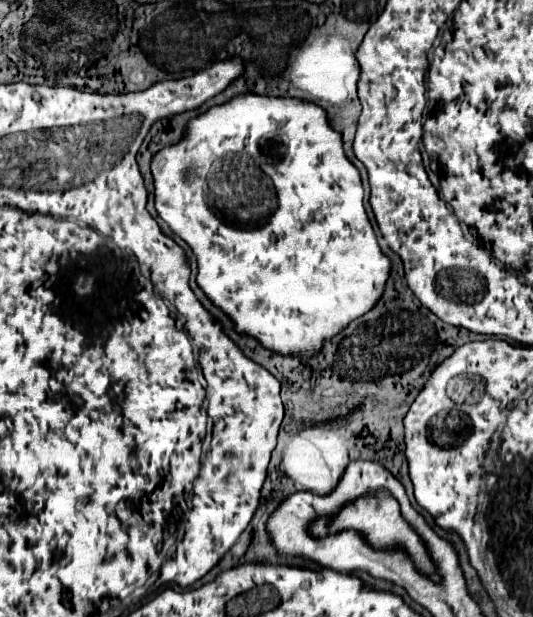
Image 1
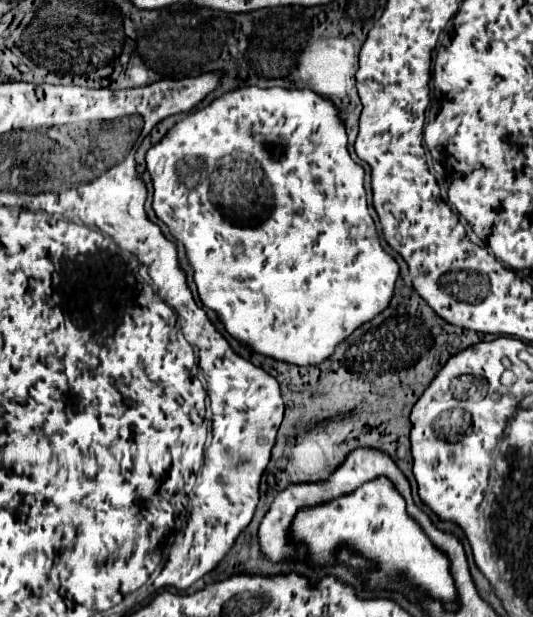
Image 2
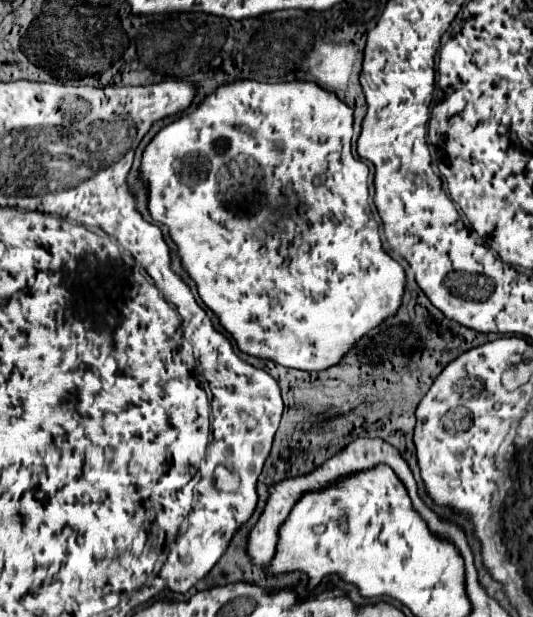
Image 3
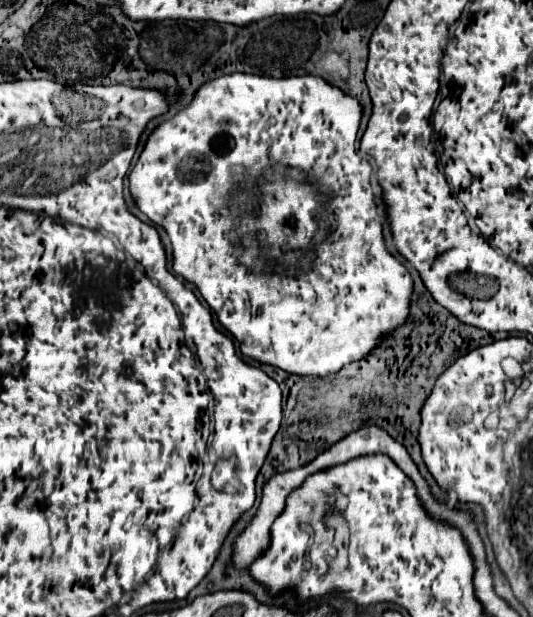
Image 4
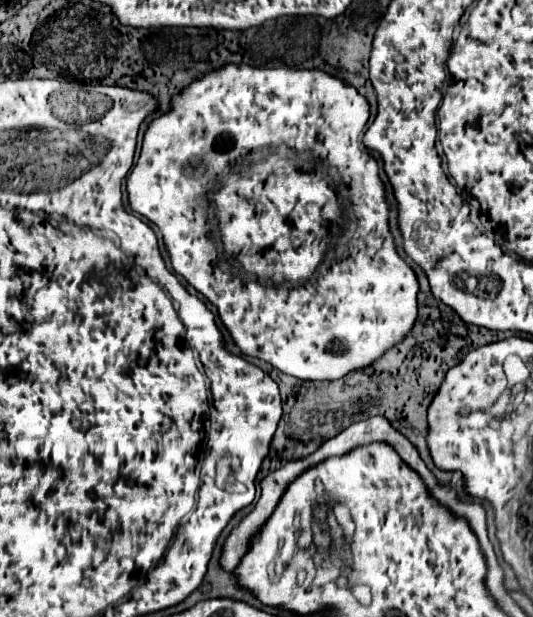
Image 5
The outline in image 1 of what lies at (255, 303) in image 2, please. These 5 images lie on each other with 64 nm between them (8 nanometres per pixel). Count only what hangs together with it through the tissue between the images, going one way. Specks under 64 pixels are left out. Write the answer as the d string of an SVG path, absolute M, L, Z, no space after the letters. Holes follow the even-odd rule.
M244 92L228 100L226 104L212 106L204 114L194 116L182 134L182 138L176 144L164 146L160 152L152 156L150 164L152 176L154 176L154 206L160 214L160 218L170 226L170 230L180 236L194 252L198 260L198 276L196 284L202 288L206 298L222 308L226 316L234 322L234 330L238 334L246 334L256 338L266 350L276 352L280 356L296 356L296 358L312 358L316 356L324 342L332 340L336 334L340 334L352 320L364 316L370 312L380 296L384 294L386 282L390 278L392 260L382 254L376 232L368 220L368 214L364 210L364 188L360 180L358 168L346 158L344 146L342 146L342 134L336 132L330 122L328 114L322 106L302 100L302 98L282 98L282 96L260 96L254 92ZM292 150L306 152L304 164L298 162L298 154L290 154Z

